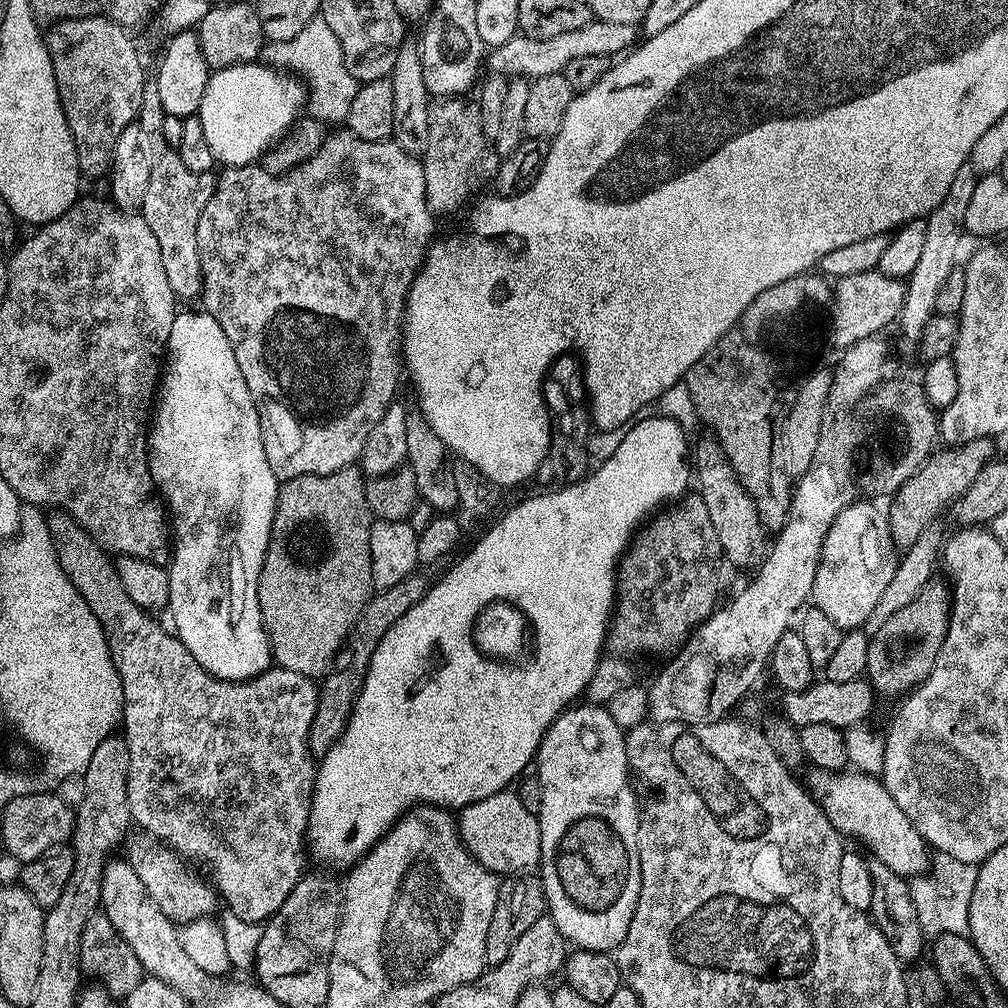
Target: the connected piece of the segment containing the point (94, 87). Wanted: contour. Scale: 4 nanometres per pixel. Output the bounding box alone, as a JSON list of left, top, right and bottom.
[47,16,144,176]

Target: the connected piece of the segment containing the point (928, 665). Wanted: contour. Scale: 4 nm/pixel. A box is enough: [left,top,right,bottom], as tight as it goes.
[866,582,950,697]

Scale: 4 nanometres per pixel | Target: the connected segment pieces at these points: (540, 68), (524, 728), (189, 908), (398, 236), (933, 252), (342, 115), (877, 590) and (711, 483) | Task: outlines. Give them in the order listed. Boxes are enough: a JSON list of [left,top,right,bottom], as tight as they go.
[[486,18,637,78],[306,416,690,866],[126,830,218,925],[196,130,434,482],[898,163,978,352],[262,14,358,126],[811,502,898,630],[694,434,766,569]]

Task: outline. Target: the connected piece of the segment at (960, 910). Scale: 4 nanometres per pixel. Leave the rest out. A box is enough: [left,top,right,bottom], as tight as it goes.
[908,854,978,938]

